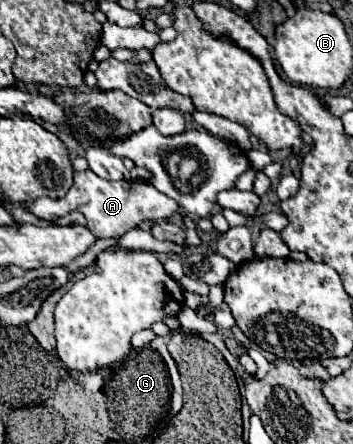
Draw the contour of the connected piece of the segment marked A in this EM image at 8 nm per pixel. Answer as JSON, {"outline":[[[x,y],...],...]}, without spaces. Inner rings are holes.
{"outline":[[[87,169],[81,173],[75,173],[75,183],[63,199],[41,197],[29,205],[25,203],[23,209],[31,211],[43,219],[59,219],[71,211],[81,211],[87,217],[89,231],[93,231],[93,235],[97,235],[97,239],[103,239],[103,237],[121,237],[125,231],[135,229],[145,221],[167,219],[175,211],[179,211],[181,207],[173,199],[169,199],[167,195],[159,193],[151,183],[107,181],[107,179],[101,179],[93,171]]]}

